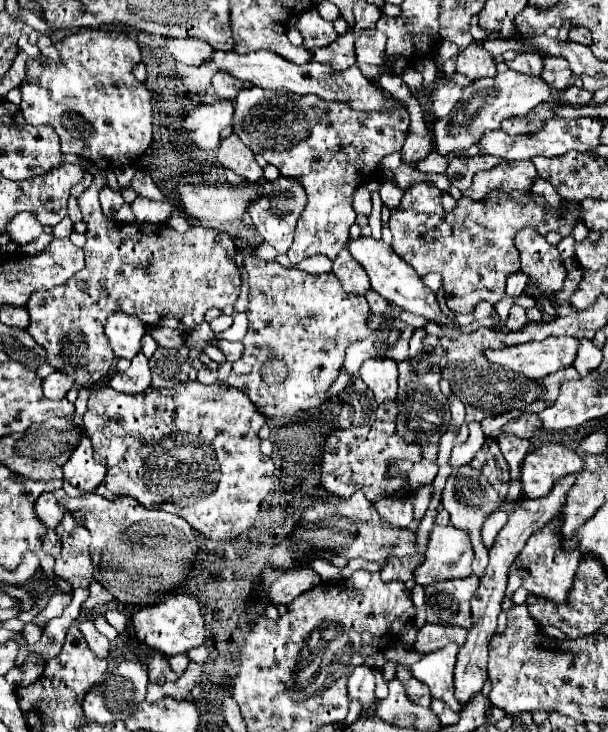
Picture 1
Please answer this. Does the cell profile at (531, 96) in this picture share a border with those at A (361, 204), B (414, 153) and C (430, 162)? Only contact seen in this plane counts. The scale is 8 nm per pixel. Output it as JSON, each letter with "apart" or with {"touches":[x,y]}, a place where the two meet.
{"A":"apart","B":{"touches":[431,136]},"C":{"touches":[439,154]}}

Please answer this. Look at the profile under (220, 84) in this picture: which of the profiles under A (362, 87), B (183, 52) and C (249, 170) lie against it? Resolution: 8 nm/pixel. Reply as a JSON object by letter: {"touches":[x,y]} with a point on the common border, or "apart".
{"A":{"touches":[231,77]},"B":"apart","C":"apart"}

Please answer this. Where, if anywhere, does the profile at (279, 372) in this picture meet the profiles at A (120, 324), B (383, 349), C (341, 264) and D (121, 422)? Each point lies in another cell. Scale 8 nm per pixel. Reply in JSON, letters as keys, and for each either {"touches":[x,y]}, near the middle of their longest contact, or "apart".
{"A":"apart","B":{"touches":[350,345]},"C":{"touches":[344,288]},"D":{"touches":[249,397]}}

